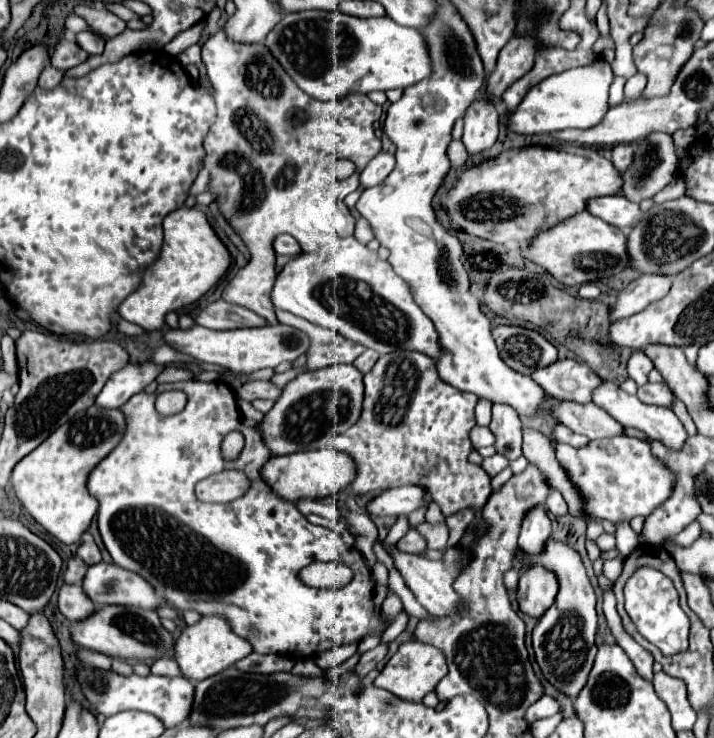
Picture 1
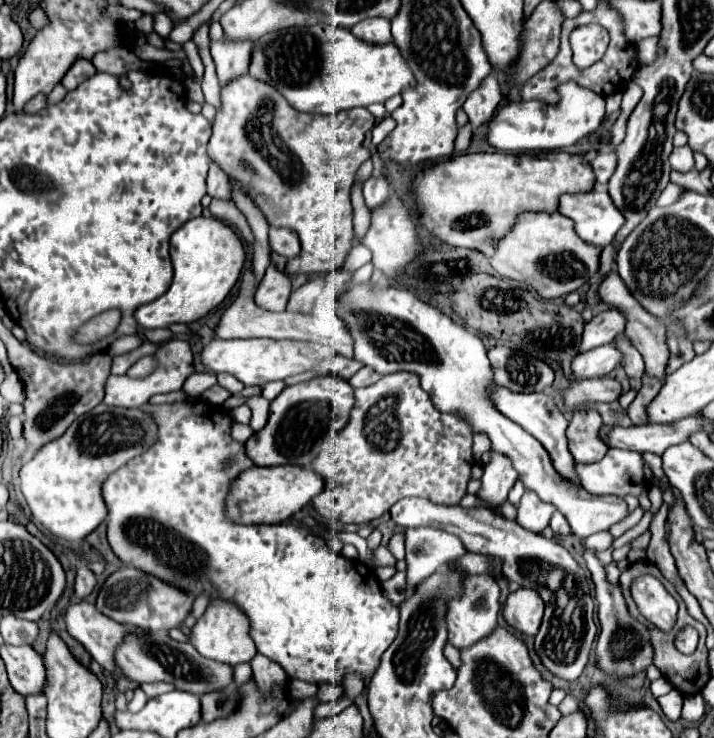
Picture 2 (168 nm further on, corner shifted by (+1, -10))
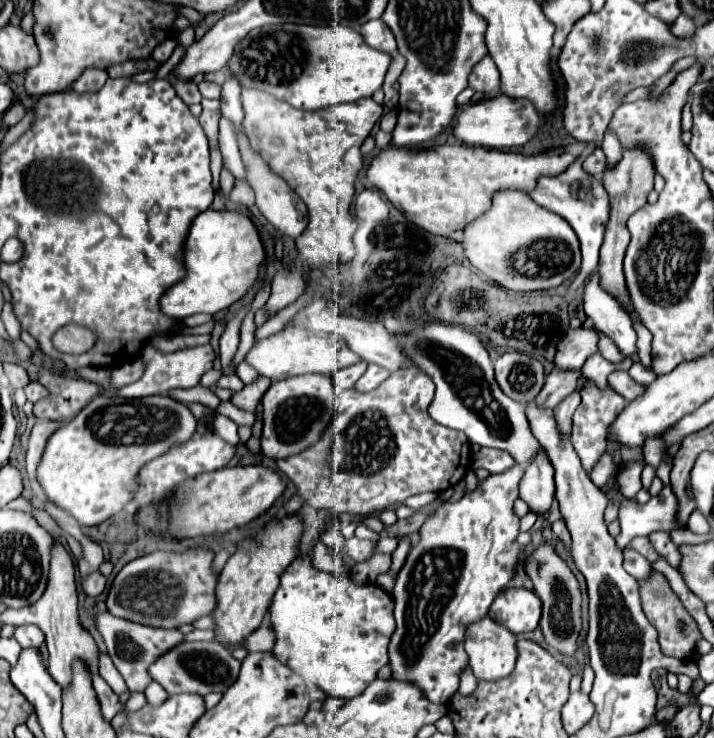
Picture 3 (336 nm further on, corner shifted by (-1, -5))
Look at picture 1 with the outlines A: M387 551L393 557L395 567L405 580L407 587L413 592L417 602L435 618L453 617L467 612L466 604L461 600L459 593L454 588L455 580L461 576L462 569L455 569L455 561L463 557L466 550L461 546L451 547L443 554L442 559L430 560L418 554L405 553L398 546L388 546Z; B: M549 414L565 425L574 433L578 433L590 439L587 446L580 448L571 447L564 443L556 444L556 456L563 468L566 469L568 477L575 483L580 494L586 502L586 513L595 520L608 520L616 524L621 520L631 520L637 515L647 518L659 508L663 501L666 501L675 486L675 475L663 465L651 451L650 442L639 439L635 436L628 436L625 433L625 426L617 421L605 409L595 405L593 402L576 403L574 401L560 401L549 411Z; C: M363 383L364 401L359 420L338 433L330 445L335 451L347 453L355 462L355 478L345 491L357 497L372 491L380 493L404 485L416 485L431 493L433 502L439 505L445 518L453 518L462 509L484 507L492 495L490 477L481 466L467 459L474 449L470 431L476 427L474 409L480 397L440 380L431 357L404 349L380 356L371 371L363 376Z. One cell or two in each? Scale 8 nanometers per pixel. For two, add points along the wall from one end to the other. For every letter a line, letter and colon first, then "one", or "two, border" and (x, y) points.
A: one
B: two, border (623, 434), (606, 437), (590, 441)
C: one

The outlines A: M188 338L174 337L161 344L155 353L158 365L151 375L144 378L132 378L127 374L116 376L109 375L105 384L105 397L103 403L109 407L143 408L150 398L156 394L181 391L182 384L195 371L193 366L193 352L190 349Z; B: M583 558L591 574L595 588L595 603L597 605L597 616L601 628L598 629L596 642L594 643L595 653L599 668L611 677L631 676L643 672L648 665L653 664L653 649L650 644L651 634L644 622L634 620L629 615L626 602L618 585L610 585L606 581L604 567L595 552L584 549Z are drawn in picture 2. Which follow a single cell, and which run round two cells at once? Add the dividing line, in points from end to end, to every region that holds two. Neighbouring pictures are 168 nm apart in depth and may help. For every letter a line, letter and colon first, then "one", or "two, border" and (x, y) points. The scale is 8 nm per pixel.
A: one
B: one

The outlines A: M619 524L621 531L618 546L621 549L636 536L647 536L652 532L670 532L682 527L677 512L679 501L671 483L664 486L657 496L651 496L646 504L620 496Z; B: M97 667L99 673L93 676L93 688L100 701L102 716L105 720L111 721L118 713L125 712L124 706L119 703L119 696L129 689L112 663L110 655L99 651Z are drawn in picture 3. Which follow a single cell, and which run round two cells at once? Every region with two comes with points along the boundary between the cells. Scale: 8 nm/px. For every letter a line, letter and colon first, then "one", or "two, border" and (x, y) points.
A: one
B: two, border (99, 673), (108, 685), (118, 696)

